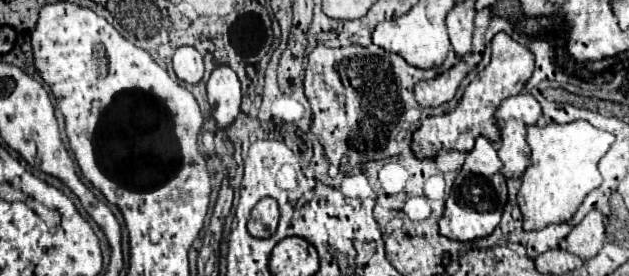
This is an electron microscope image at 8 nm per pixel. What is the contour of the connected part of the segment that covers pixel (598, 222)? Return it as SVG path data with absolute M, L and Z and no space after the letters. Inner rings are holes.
M593 210L589 212L581 224L577 224L571 234L565 238L565 250L579 256L581 260L591 260L605 244L605 226L603 214Z

